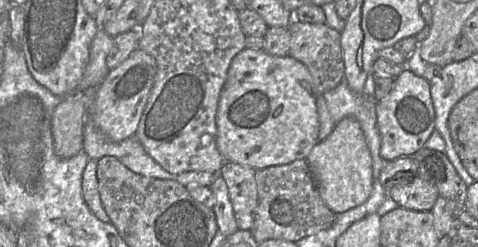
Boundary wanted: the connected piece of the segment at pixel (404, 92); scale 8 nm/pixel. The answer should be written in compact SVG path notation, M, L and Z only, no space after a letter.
M405 67L395 77L389 94L377 102L377 125L381 136L380 155L386 162L402 156L412 156L424 147L435 130L435 111L430 82Z

